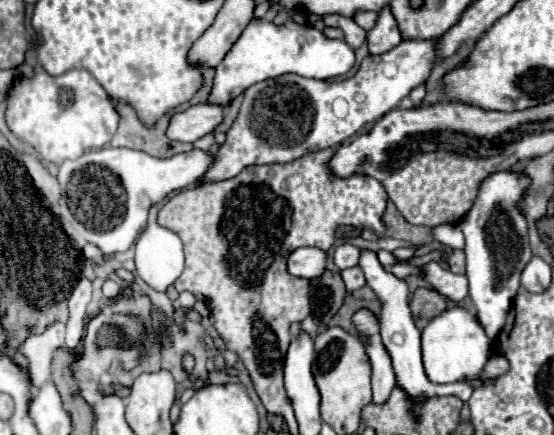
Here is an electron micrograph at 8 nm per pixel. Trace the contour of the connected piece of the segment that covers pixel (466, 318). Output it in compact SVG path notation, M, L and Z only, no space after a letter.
M453 306L441 312L439 316L435 316L421 332L421 346L423 346L423 366L431 382L449 384L449 382L465 380L473 388L487 386L493 382L481 378L481 372L491 356L493 340L485 334L477 316L465 310L463 306Z

